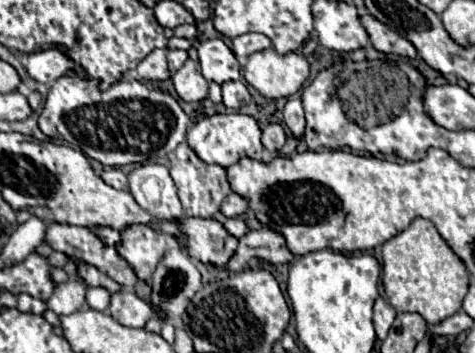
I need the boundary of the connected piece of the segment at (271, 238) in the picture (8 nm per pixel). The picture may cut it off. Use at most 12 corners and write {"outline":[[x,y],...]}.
{"outline":[[269,226],[239,238],[225,268],[243,270],[253,256],[271,264],[289,264],[283,234]]}

